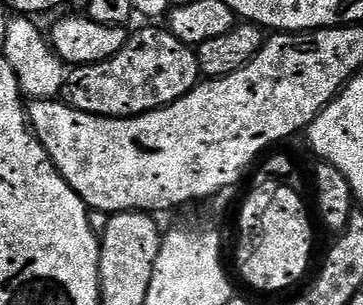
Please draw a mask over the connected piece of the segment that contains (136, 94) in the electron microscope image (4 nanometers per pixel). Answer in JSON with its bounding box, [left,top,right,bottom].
[66,28,201,118]

